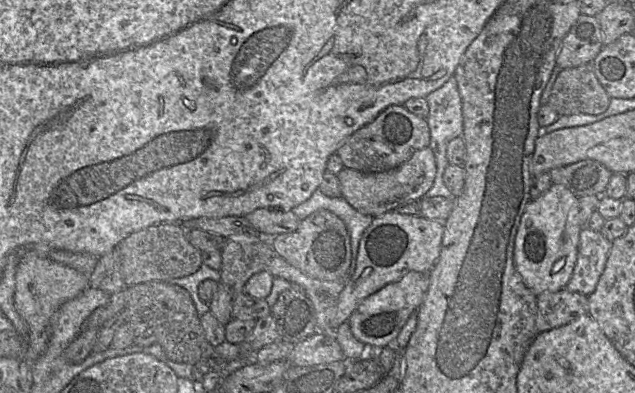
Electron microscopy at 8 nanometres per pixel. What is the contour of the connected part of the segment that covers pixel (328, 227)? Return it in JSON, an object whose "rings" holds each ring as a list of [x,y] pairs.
{"rings":[[[320,209],[305,219],[295,232],[271,238],[274,252],[306,275],[320,280],[339,280],[348,277],[351,264],[350,235],[344,221],[329,210]]]}

